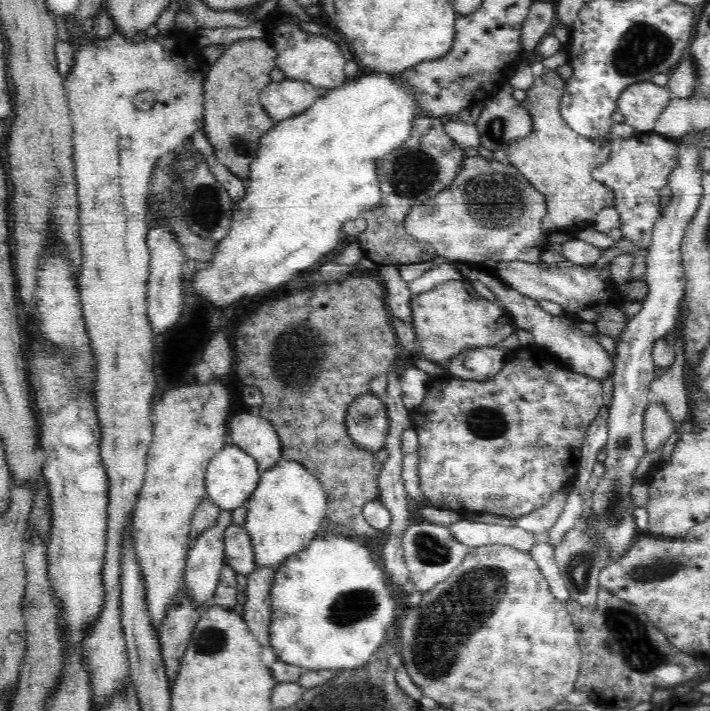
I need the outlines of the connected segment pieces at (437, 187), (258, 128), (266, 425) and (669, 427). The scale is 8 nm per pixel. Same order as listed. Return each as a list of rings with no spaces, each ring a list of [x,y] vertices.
[[[423,115],[416,118],[412,134],[404,146],[380,162],[382,201],[360,214],[359,218],[367,223],[366,230],[357,236],[364,256],[378,266],[401,266],[433,260],[437,256],[434,248],[410,236],[404,227],[404,220],[414,205],[425,204],[452,185],[464,158],[464,149],[446,133],[438,117]]]
[[[242,39],[225,48],[218,60],[210,65],[203,89],[205,97],[204,107],[204,132],[206,139],[212,145],[215,157],[226,165],[238,178],[246,182],[250,174],[250,165],[257,154],[260,139],[268,130],[274,128],[276,120],[273,119],[261,105],[259,96],[271,83],[270,72],[276,68],[277,52],[271,43],[263,39]]]
[[[239,406],[227,427],[232,444],[256,460],[260,473],[271,470],[282,459],[277,432],[271,422],[260,417],[255,410]]]
[[[650,402],[644,412],[643,444],[645,450],[656,452],[674,432],[673,419],[661,402]]]

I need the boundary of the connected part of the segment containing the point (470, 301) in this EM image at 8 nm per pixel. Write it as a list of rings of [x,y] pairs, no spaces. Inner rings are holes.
[[[467,280],[437,284],[432,290],[413,297],[411,307],[418,354],[436,364],[446,363],[470,348],[496,346],[517,329],[505,308],[479,295]]]

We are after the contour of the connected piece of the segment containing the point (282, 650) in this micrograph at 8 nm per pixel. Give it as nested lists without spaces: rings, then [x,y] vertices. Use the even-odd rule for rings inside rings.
[[[333,529],[322,530],[311,540],[308,546],[304,547],[304,550],[287,558],[275,570],[274,580],[270,589],[270,598],[272,608],[270,644],[276,654],[276,658],[278,661],[302,667],[306,671],[336,670],[336,672],[342,672],[342,670],[352,671],[366,667],[372,662],[374,652],[382,646],[382,642],[390,635],[388,628],[396,625],[397,611],[399,607],[404,605],[404,599],[396,594],[396,590],[392,590],[392,584],[390,584],[386,572],[384,572],[384,567],[376,550],[370,550],[370,544],[360,540],[360,538],[347,537]]]

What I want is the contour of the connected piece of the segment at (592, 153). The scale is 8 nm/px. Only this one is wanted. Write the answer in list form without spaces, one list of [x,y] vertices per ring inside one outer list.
[[[545,69],[544,74],[535,79],[527,90],[525,101],[520,102],[532,117],[532,132],[510,142],[506,150],[506,161],[514,165],[545,197],[547,214],[541,226],[546,234],[568,227],[590,226],[604,208],[615,206],[611,188],[598,183],[592,176],[592,170],[610,156],[609,141],[603,138],[590,140],[574,132],[564,122],[559,108],[566,83],[554,69]]]

